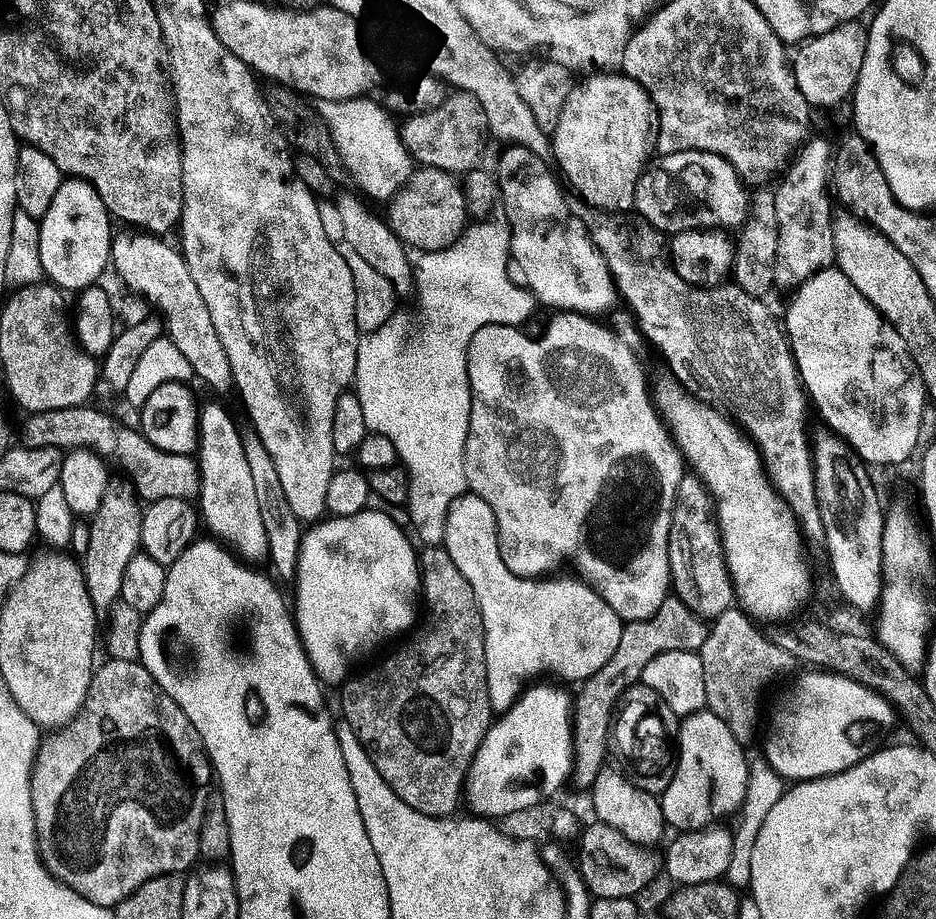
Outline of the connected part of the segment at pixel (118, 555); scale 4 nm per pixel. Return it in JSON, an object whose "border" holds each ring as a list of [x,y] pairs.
{"border":[[[116,482],[109,483],[101,508],[91,521],[93,524],[92,533],[88,536],[88,557],[82,560],[82,567],[92,605],[98,610],[112,609],[120,600],[126,566],[130,566],[130,562],[141,551],[140,538],[144,521],[142,504],[136,492],[128,484],[127,486]]]}

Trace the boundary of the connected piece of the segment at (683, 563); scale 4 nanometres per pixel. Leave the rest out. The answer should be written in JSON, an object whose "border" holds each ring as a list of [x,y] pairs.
{"border":[[[695,474],[685,475],[678,486],[668,553],[673,556],[671,591],[695,616],[705,622],[713,622],[734,607],[734,585],[724,563],[716,506],[708,487]]]}

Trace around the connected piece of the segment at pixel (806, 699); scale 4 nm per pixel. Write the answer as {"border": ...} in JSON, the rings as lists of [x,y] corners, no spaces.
{"border":[[[828,670],[805,672],[777,706],[762,754],[784,782],[821,780],[858,766],[881,747],[880,735],[898,724],[896,709],[874,690]]]}

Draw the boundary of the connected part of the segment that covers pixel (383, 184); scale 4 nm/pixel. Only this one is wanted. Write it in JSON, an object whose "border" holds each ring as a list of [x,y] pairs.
{"border":[[[372,98],[350,101],[321,100],[316,107],[332,132],[341,160],[347,168],[347,173],[351,178],[353,176],[357,180],[361,188],[359,191],[361,193],[366,192],[374,200],[385,200],[385,202],[395,200],[414,175],[414,167],[412,168],[414,156],[409,145],[404,143],[401,125],[395,124],[394,121],[396,120],[392,112],[383,103],[375,104]]]}

